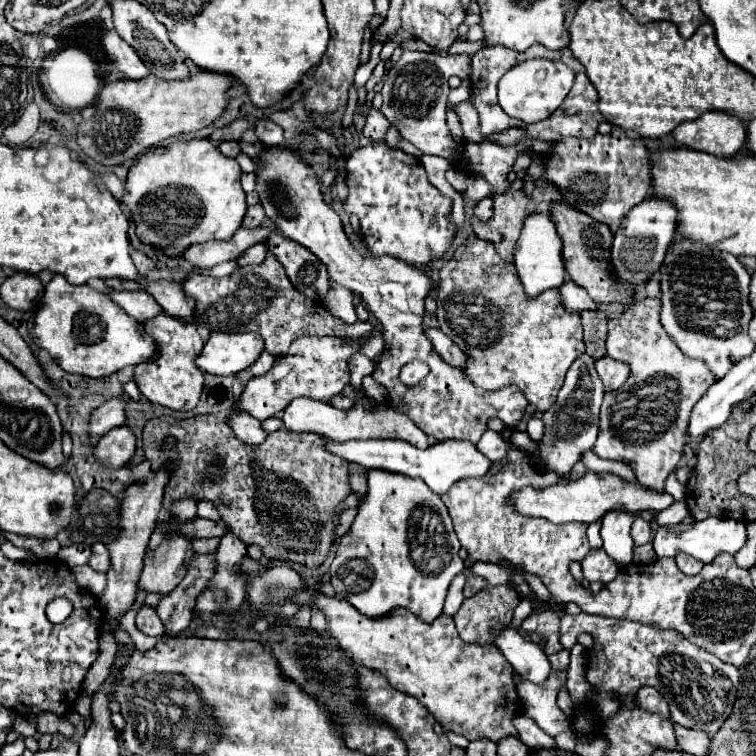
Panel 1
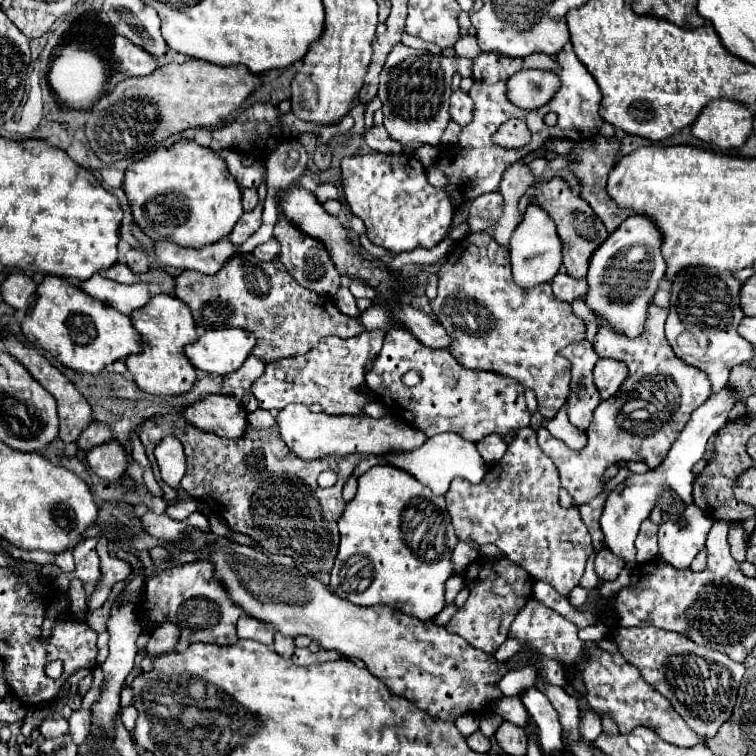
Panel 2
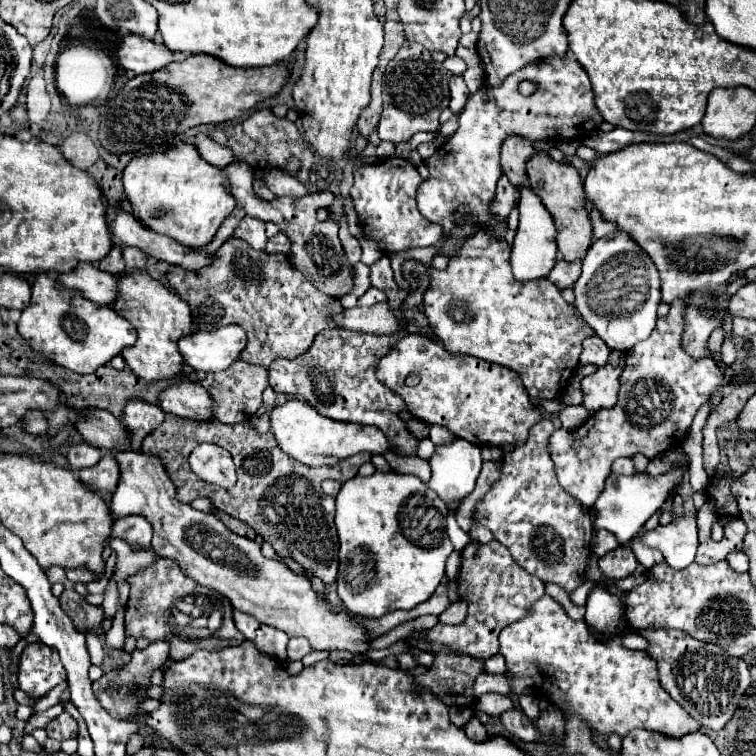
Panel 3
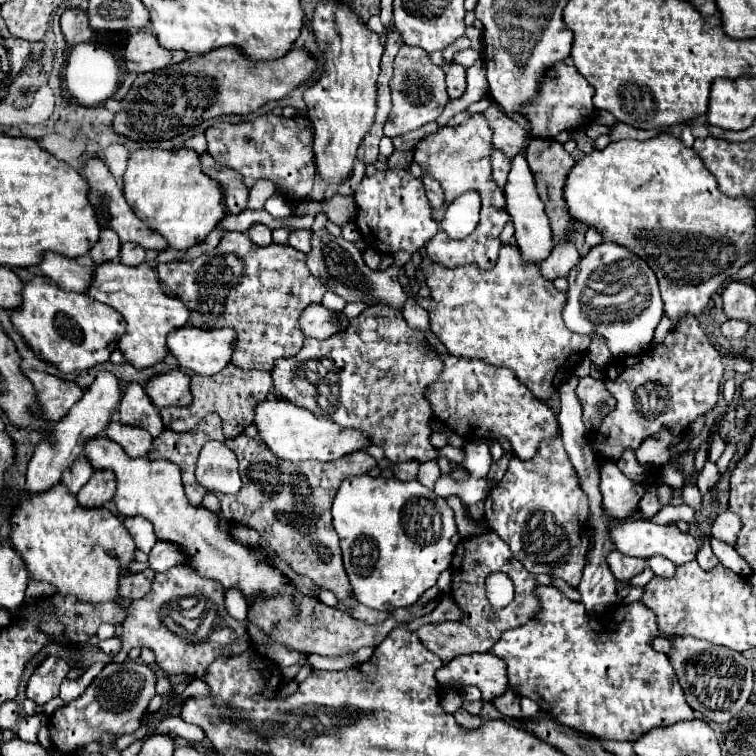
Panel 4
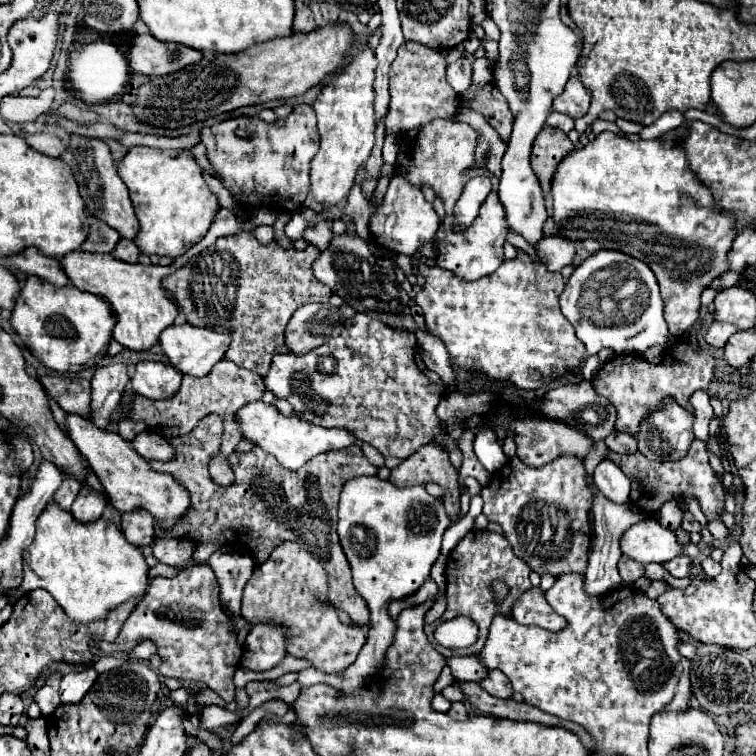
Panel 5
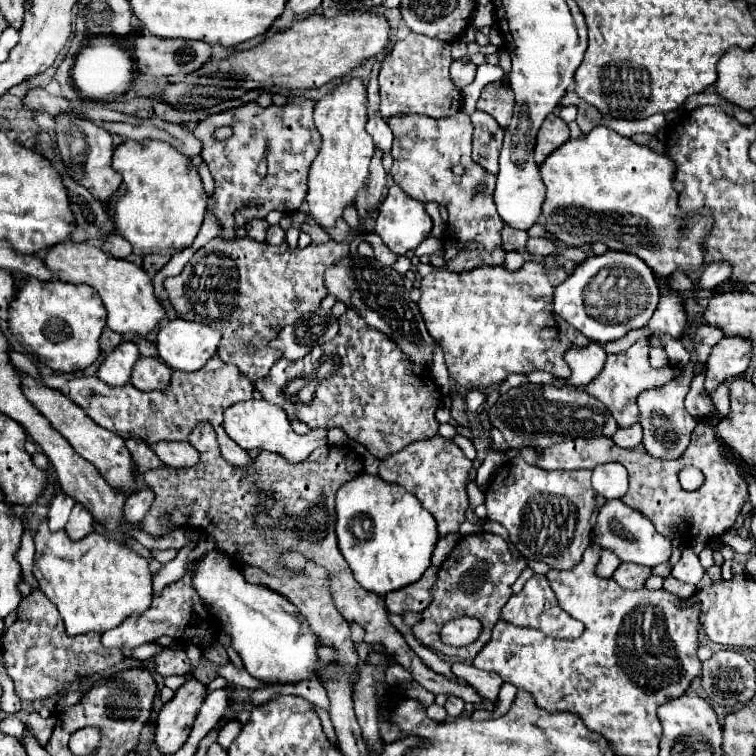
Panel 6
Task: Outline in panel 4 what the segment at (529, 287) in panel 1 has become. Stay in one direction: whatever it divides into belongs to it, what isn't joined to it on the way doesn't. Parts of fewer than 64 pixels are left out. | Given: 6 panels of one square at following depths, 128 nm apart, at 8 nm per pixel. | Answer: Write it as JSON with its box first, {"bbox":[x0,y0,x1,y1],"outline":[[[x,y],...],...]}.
{"bbox":[504,152,552,262],"outline":[[[524,152],[516,154],[512,158],[512,166],[510,166],[510,174],[504,186],[504,198],[506,198],[506,210],[512,218],[512,224],[516,228],[516,244],[520,246],[522,258],[528,262],[540,262],[548,256],[548,252],[552,250],[552,232],[550,232],[550,224],[544,212],[544,202],[540,200],[538,192],[536,192],[536,184],[534,184],[534,176],[526,164],[526,156]]]}

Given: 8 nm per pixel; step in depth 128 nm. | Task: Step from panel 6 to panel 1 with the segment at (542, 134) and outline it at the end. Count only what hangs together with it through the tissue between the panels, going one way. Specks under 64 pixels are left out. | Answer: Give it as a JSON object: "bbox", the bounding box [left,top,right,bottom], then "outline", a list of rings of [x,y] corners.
{"bbox":[550,202,634,304],"outline":[[[552,202],[550,218],[556,224],[556,230],[564,242],[562,256],[564,256],[564,266],[566,266],[568,276],[578,286],[582,286],[594,302],[602,302],[602,304],[628,302],[634,296],[634,290],[614,284],[614,280],[610,276],[610,264],[608,264],[608,252],[612,246],[610,228],[564,202]]]}

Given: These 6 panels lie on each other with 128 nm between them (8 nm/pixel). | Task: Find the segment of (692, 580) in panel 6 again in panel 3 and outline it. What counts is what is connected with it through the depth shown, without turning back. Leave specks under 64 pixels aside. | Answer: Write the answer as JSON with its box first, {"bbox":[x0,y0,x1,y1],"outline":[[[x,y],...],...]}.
{"bbox":[632,542,664,568],"outline":[[[634,542],[634,544],[632,544],[632,550],[634,550],[638,562],[640,562],[642,566],[646,566],[646,568],[652,568],[654,564],[664,562],[664,556],[662,556],[658,550],[654,550],[654,548],[646,548],[646,546]]]}

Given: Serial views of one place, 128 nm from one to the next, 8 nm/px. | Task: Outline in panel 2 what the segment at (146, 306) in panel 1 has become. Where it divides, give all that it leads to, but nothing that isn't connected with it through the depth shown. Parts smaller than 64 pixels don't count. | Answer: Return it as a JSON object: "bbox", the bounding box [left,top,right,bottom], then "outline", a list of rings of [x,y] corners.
{"bbox":[80,274,150,314],"outline":[[[100,274],[84,280],[80,284],[80,288],[86,294],[94,296],[96,300],[100,300],[100,302],[116,308],[122,314],[128,314],[134,308],[142,308],[148,302],[148,298],[150,298],[148,286],[144,282],[132,284],[132,286],[124,286],[120,282],[114,282],[114,280],[104,278]]]}

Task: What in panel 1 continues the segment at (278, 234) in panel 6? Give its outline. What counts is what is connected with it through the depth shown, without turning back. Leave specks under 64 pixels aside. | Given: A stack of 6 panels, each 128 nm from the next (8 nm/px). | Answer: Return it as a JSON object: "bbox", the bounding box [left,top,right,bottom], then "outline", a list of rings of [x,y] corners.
{"bbox":[242,204,266,228],"outline":[[[260,204],[250,206],[248,212],[246,212],[246,216],[244,216],[244,220],[242,220],[242,226],[244,228],[258,228],[264,222],[264,218],[266,218],[264,216],[264,208]]]}

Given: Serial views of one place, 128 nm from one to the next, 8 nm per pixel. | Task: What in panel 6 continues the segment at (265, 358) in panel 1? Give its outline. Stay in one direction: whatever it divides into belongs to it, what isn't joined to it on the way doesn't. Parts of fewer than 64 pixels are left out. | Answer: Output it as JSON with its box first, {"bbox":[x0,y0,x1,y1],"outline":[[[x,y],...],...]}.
{"bbox":[60,356,254,470],"outline":[[[212,356],[204,368],[196,372],[174,372],[168,388],[142,392],[132,384],[124,386],[110,386],[102,382],[98,376],[82,376],[68,382],[60,392],[64,392],[72,402],[86,410],[86,414],[106,430],[122,436],[122,438],[142,438],[148,446],[158,442],[172,442],[172,440],[188,440],[192,430],[202,424],[210,422],[216,430],[220,442],[220,454],[232,466],[248,470],[252,466],[252,458],[246,450],[242,450],[222,428],[222,414],[226,406],[252,398],[254,386],[246,376],[240,376],[236,366],[224,364],[218,356]]]}

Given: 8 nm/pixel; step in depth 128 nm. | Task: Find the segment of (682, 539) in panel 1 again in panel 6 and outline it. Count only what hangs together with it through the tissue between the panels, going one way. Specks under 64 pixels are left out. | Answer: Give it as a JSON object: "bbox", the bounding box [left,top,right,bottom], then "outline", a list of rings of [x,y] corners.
{"bbox":[594,500,672,568],"outline":[[[608,500],[600,508],[594,528],[594,542],[600,544],[600,548],[604,550],[612,550],[622,562],[634,562],[650,568],[668,562],[672,552],[672,544],[668,542],[668,538],[656,532],[652,520],[646,518],[640,510],[626,506],[622,500]]]}

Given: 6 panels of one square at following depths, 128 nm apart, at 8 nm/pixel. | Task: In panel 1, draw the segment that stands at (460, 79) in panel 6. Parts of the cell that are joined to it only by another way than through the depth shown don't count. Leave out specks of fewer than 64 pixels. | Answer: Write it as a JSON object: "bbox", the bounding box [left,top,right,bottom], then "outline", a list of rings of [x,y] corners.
{"bbox":[452,100,480,142],"outline":[[[464,100],[464,102],[456,104],[452,110],[454,110],[454,112],[458,114],[458,118],[460,118],[460,124],[462,124],[462,130],[464,130],[464,138],[466,138],[468,142],[480,140],[478,112],[476,112],[476,108],[472,106],[472,102],[470,102],[470,100]]]}

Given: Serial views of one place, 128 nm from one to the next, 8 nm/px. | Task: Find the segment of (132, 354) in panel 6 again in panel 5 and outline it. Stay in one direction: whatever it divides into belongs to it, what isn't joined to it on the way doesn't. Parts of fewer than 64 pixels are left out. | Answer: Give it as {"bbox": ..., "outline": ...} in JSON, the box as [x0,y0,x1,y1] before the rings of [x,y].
{"bbox":[92,362,128,428],"outline":[[[116,362],[114,366],[102,366],[94,372],[92,382],[92,416],[98,428],[106,428],[110,414],[120,404],[126,384],[128,384],[128,366]]]}

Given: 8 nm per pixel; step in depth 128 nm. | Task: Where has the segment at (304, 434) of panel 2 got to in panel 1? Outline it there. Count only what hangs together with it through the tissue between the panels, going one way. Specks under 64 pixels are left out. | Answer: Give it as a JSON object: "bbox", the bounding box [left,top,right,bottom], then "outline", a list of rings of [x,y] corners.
{"bbox":[282,398,432,448],"outline":[[[296,398],[292,400],[284,412],[282,412],[282,422],[284,428],[288,428],[294,434],[322,434],[334,442],[348,442],[348,440],[374,440],[374,438],[398,438],[404,442],[414,444],[416,448],[428,448],[432,444],[432,440],[420,432],[420,428],[416,428],[416,424],[412,420],[408,420],[408,416],[394,412],[390,406],[380,404],[380,406],[364,406],[364,404],[356,404],[350,412],[338,410],[322,400],[312,400],[312,398]]]}

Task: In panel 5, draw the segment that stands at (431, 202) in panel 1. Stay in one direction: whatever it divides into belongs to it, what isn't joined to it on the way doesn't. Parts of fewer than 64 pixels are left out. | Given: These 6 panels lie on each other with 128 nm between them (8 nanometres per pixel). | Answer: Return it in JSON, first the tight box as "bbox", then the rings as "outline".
{"bbox":[370,176,440,256],"outline":[[[394,176],[390,180],[388,192],[384,196],[384,204],[378,208],[376,216],[370,222],[370,232],[372,232],[372,240],[394,252],[394,254],[406,254],[412,256],[424,242],[434,240],[434,234],[440,226],[440,218],[434,212],[432,204],[428,204],[422,196],[420,190],[416,190],[414,186],[408,184],[408,180],[404,180],[402,176]]]}

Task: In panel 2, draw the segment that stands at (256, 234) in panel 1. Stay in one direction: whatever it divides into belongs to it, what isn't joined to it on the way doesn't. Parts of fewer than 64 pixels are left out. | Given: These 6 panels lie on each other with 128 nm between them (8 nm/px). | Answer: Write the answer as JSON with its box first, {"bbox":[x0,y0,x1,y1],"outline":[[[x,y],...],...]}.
{"bbox":[154,238,236,274],"outline":[[[222,238],[216,244],[204,246],[204,248],[184,248],[168,240],[154,242],[154,254],[164,266],[174,266],[182,270],[196,270],[202,274],[216,274],[228,256],[236,252],[236,246]]]}

